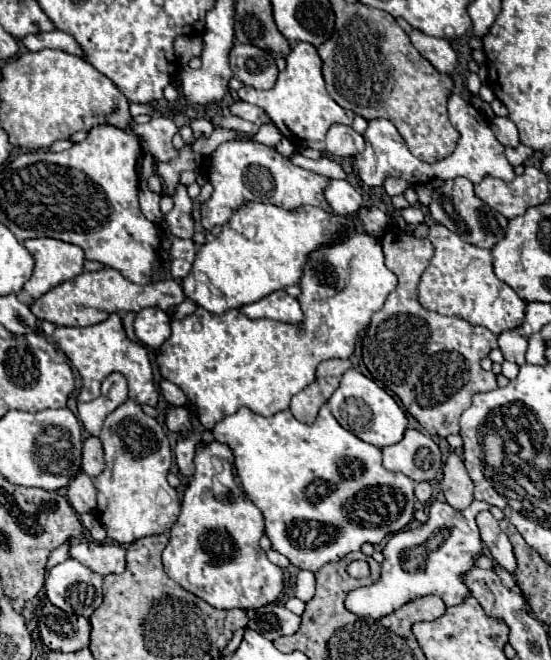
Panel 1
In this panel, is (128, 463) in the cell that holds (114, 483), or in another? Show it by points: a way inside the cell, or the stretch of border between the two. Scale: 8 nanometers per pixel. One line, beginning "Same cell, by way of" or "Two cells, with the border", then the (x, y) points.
Same cell, by way of (117, 473)

